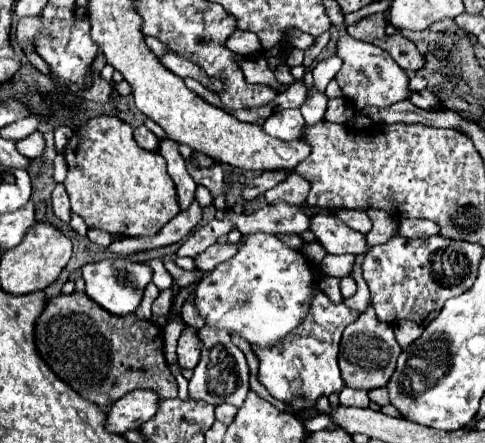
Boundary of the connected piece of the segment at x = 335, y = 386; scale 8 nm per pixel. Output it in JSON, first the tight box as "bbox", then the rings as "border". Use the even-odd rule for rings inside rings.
{"bbox":[252,292,358,408],"border":[[[320,292],[320,296],[312,300],[312,314],[308,314],[308,320],[304,320],[304,324],[300,324],[300,328],[296,328],[296,332],[284,340],[284,344],[266,350],[252,346],[260,358],[260,382],[276,400],[302,400],[310,408],[320,396],[340,392],[344,388],[344,380],[338,368],[338,344],[344,328],[354,322],[356,316],[358,312],[348,310],[344,304],[332,304],[324,292]]]}

